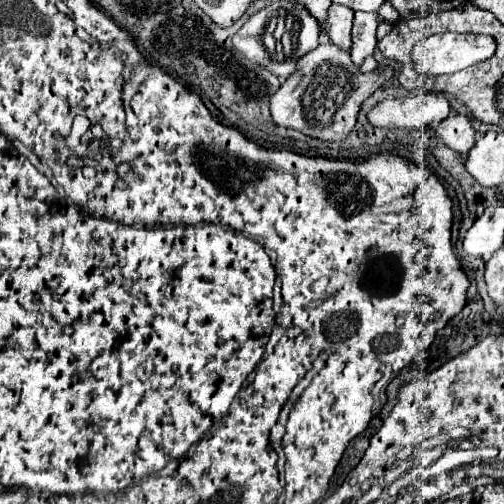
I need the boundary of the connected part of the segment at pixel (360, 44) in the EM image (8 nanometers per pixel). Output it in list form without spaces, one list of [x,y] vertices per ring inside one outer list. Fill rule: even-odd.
[[[356,12],[354,14],[354,28],[352,28],[352,62],[362,66],[362,62],[374,54],[376,50],[376,28],[378,18],[372,12]]]

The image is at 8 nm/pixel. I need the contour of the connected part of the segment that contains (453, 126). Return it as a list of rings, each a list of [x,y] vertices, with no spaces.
[[[452,112],[446,120],[438,124],[434,132],[450,150],[458,152],[462,158],[466,158],[468,150],[474,146],[474,128],[470,120],[462,114]]]

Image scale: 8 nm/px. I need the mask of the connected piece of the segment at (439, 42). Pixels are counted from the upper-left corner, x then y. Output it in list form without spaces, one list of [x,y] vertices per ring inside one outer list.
[[[444,32],[434,34],[424,40],[420,40],[414,46],[412,58],[418,74],[422,76],[438,76],[438,74],[452,74],[458,70],[464,70],[468,66],[474,66],[482,60],[488,60],[496,52],[496,40],[486,34],[456,34],[456,32]]]

